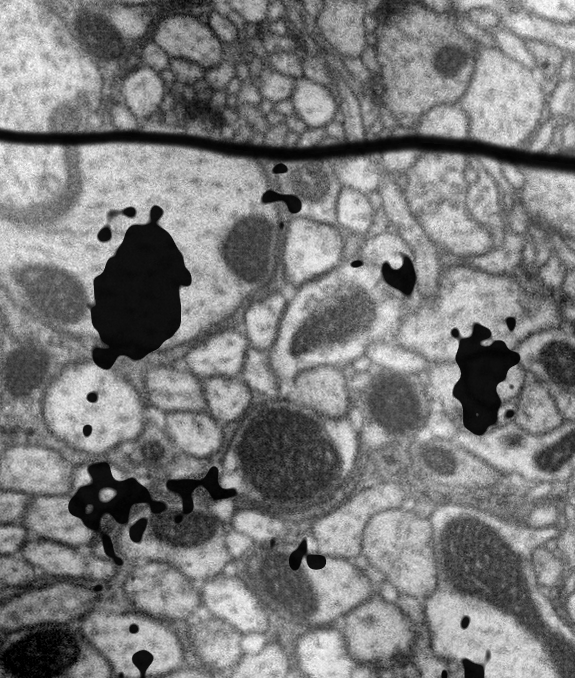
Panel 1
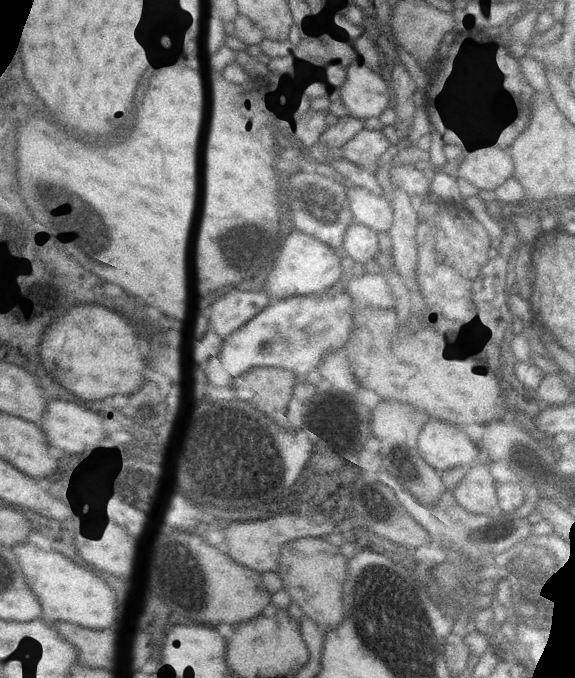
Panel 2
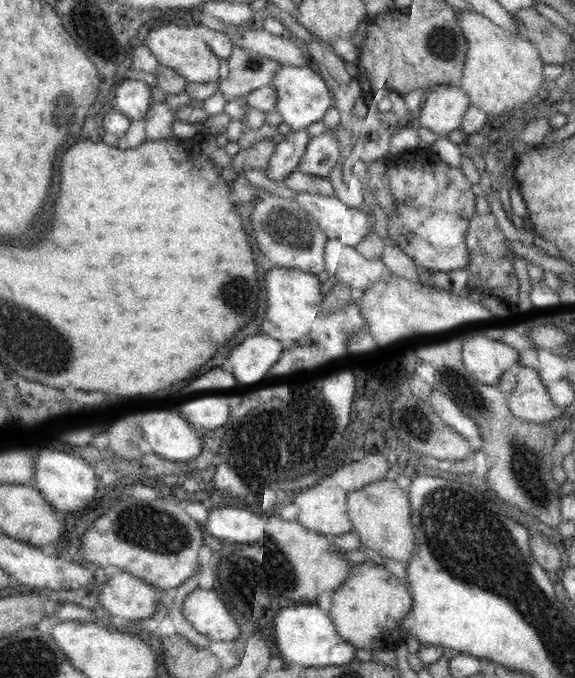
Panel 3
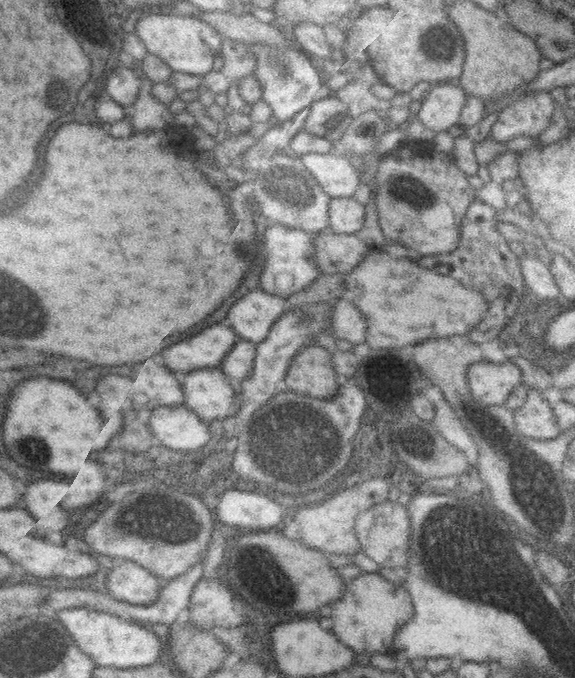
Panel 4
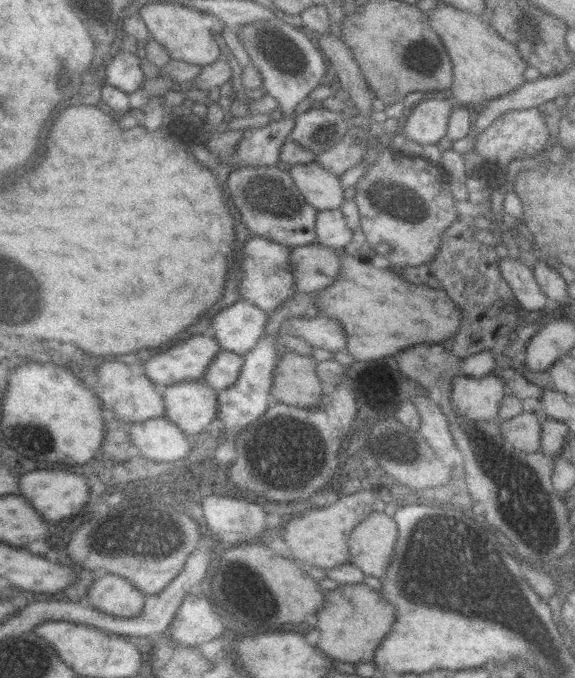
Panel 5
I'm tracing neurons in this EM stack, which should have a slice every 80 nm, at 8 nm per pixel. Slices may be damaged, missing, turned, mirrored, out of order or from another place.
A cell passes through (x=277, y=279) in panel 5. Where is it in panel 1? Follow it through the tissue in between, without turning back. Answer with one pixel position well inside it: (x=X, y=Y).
(x=308, y=250)

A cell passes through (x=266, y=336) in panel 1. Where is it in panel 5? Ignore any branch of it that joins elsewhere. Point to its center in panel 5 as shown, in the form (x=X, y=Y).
(x=237, y=328)

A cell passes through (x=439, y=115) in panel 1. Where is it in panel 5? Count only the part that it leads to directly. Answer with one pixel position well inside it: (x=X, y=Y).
(x=428, y=122)

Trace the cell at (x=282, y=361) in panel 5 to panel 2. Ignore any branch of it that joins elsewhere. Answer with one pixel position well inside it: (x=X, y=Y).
(x=268, y=389)

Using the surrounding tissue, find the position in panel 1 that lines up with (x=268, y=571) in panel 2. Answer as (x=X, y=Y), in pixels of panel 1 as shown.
(x=349, y=556)

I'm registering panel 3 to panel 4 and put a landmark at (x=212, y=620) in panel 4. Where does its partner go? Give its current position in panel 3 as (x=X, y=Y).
(x=197, y=634)

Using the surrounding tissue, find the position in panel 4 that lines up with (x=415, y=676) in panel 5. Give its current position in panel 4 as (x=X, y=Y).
(x=423, y=664)

